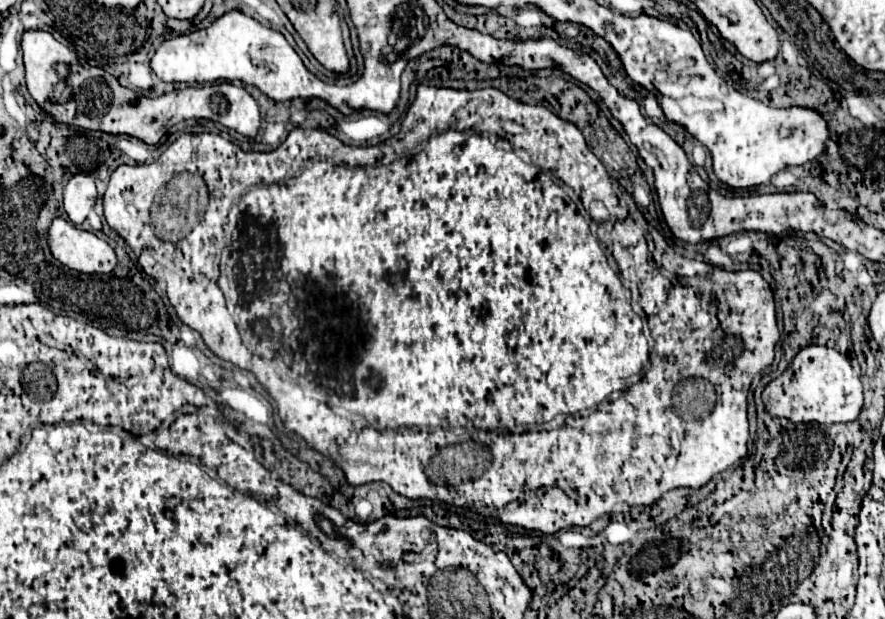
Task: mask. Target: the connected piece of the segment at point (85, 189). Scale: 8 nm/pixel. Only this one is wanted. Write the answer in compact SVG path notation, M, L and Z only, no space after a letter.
M77 173L69 179L69 183L63 189L65 213L75 225L81 225L85 221L85 217L95 205L95 199L97 199L97 191L95 191L95 181L91 175Z

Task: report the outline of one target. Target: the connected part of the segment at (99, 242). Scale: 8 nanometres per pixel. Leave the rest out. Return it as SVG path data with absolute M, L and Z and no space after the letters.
M61 217L51 223L49 245L55 259L79 273L111 273L117 265L117 255L107 241Z

